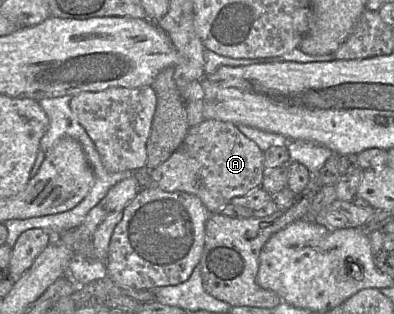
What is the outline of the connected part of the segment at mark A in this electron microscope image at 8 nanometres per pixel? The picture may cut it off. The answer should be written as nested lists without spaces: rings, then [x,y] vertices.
[[[205,119],[190,127],[179,148],[162,164],[149,170],[151,183],[167,192],[187,192],[197,196],[210,213],[220,213],[234,197],[245,196],[261,187],[265,174],[264,152],[231,122]]]

